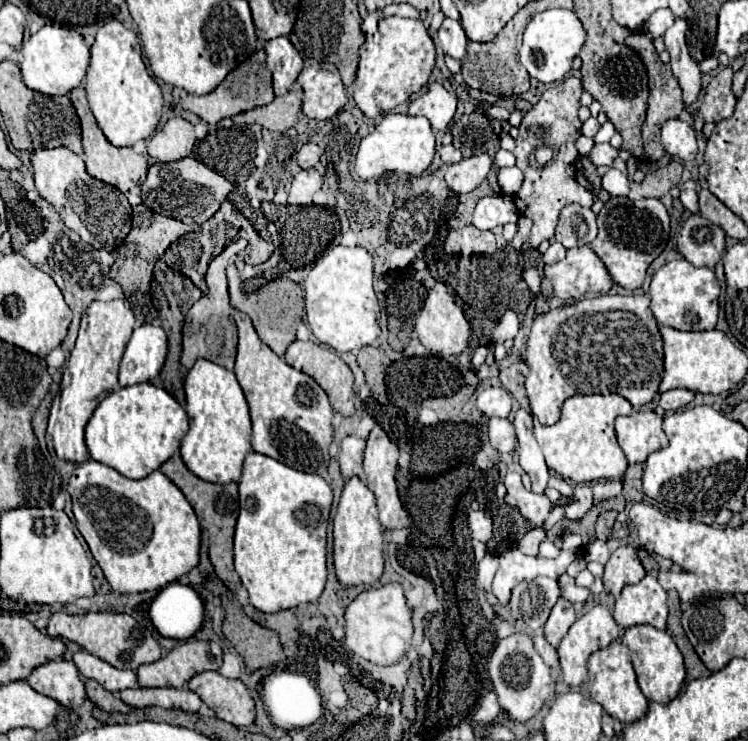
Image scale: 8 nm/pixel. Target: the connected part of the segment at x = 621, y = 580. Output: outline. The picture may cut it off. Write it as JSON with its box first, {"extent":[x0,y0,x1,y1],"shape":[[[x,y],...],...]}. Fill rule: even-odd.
{"extent":[603,546,645,596],"shape":[[[619,546],[607,560],[605,564],[605,574],[603,574],[603,584],[607,592],[613,596],[619,596],[623,586],[627,584],[637,584],[645,576],[645,568],[641,566],[641,560],[637,556],[635,546]]]}

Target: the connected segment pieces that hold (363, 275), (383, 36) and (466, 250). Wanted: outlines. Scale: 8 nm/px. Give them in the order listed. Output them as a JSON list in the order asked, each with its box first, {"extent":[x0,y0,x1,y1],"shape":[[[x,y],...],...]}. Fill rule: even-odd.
[{"extent":[305,200,381,352],"shape":[[[337,200],[334,212],[340,220],[341,230],[333,239],[333,245],[326,248],[311,264],[311,272],[305,280],[305,310],[307,322],[319,342],[337,352],[357,352],[359,348],[373,344],[375,338],[381,334],[381,306],[373,292],[373,276],[377,278],[375,260],[373,272],[373,258],[365,248],[359,246],[359,240],[351,230],[345,210],[337,206]]]},{"extent":[353,16,435,118],"shape":[[[391,16],[379,22],[379,30],[369,36],[359,50],[361,62],[353,82],[353,98],[361,112],[369,118],[385,114],[419,92],[435,66],[435,44],[421,20]]]},{"extent":[444,225,497,256],"shape":[[[473,225],[451,230],[444,242],[447,254],[472,256],[473,254],[494,254],[497,251],[495,236],[481,232]],[[455,246],[455,248],[453,248]]]}]

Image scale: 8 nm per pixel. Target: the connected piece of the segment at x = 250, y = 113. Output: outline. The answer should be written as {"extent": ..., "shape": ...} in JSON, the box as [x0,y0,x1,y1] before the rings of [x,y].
{"extent":[233,86,303,132],"shape":[[[295,86],[285,96],[275,98],[271,104],[241,112],[233,118],[235,124],[255,124],[259,122],[263,128],[273,132],[285,132],[291,126],[297,124],[303,104],[303,90],[301,86]]]}

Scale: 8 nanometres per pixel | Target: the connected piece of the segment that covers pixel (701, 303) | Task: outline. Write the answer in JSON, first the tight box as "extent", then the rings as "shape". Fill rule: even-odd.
{"extent":[649,258,719,330],"shape":[[[685,258],[661,266],[649,286],[651,310],[659,324],[675,330],[713,330],[719,316],[719,280],[707,266],[693,266]]]}

